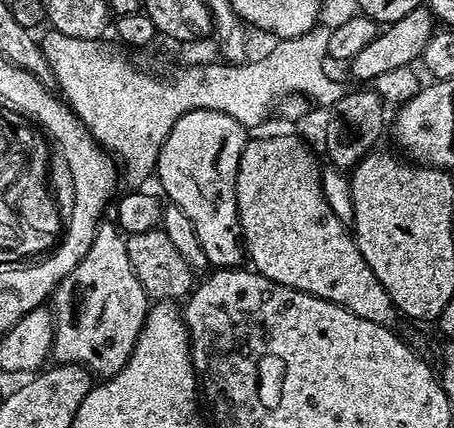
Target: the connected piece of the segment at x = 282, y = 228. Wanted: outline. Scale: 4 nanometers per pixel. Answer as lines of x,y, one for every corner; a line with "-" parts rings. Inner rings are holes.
258,137
247,140
240,155
236,179
238,218
242,224
242,239
246,242
246,257
253,272
264,275
284,287
316,295
328,303
336,303
368,323
393,326
400,314
384,291
380,279
372,275
372,267
364,263
351,230
328,207
322,190
322,169
314,153
298,137

